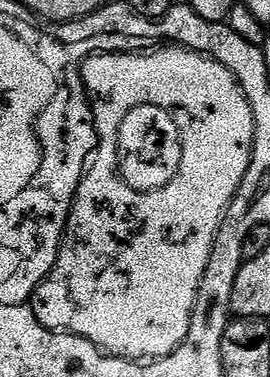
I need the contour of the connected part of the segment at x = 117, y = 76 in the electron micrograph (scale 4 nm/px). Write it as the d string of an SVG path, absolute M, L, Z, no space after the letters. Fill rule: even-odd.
M160 51L160 53L147 53L146 55L136 55L134 59L93 59L93 63L88 63L85 70L81 73L81 81L84 86L86 97L91 100L91 107L95 109L95 119L101 127L103 139L121 139L121 131L117 131L117 123L121 119L123 109L111 109L115 101L119 98L119 91L115 83L145 83L141 88L133 87L127 94L129 103L137 103L141 99L149 99L151 104L158 104L161 107L168 108L175 117L176 123L180 126L180 136L182 138L182 153L185 159L181 159L181 175L165 187L165 191L157 191L157 195L133 195L133 191L124 191L121 193L121 187L117 187L117 193L101 193L101 183L103 172L93 169L93 163L89 161L85 169L77 174L78 185L72 189L72 193L77 195L77 207L73 207L73 219L65 222L65 230L61 232L61 247L57 251L57 260L49 274L42 279L38 287L32 290L31 306L34 311L34 317L43 327L48 327L50 331L63 331L71 335L77 335L81 339L86 339L88 343L100 349L104 354L114 359L128 359L130 361L156 361L162 359L164 355L170 355L172 351L184 343L189 332L189 321L194 318L195 304L197 301L197 286L201 283L201 277L207 267L209 254L213 248L213 242L217 236L217 226L225 218L225 210L229 207L229 202L236 193L241 178L245 175L245 170L249 168L249 163L241 159L241 154L233 154L233 159L217 159L217 167L213 167L213 159L205 159L205 63L208 59L197 59L197 55L185 55L185 51ZM149 83L157 83L157 92L153 93L153 87ZM107 85L107 101L99 101L97 95L101 86Z

